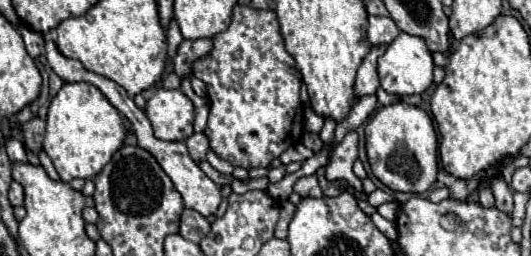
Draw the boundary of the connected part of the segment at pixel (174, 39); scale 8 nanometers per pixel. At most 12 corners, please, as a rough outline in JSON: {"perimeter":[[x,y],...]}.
{"perimeter":[[170,21],[168,37],[168,55],[174,57],[178,45],[184,41],[180,29]]}

